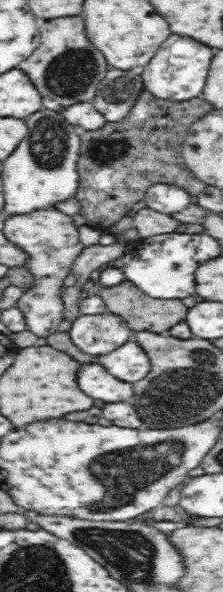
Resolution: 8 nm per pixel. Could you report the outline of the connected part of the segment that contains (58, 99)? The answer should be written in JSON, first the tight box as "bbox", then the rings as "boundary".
{"bbox":[21,16,109,111],"boundary":[[[67,16],[45,22],[39,28],[39,48],[21,62],[21,70],[33,80],[47,109],[61,111],[63,108],[85,101],[92,101],[101,80],[109,69],[103,54],[87,40],[85,24],[81,16]]]}

